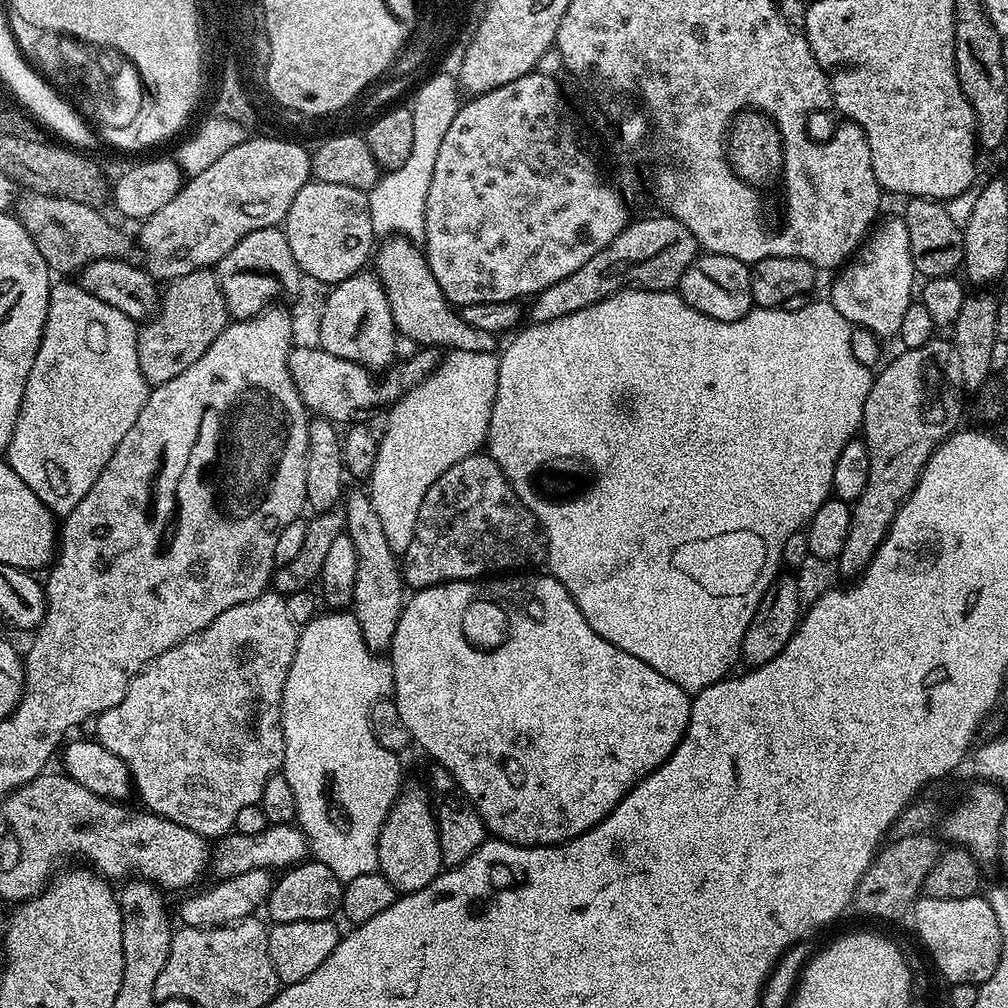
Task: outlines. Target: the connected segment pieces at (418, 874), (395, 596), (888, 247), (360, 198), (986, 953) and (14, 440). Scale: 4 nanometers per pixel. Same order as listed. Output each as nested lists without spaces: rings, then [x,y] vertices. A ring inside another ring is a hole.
[[[420,788],[401,791],[388,812],[382,834],[378,838],[378,871],[400,894],[422,890],[442,871],[436,813],[430,800],[428,804],[429,793],[425,792]]]
[[[352,487],[347,489],[342,500],[342,507],[346,514],[346,535],[354,542],[358,557],[357,577],[350,608],[358,618],[363,640],[368,648],[375,652],[382,652],[391,647],[406,592],[397,553],[390,550],[390,544],[386,542],[386,534],[382,531],[382,522],[374,510],[371,495],[365,489],[364,492],[360,489],[363,487]]]
[[[899,215],[886,216],[869,231],[847,267],[835,273],[830,306],[837,316],[856,328],[868,328],[881,338],[896,338],[900,335],[902,317],[914,302],[912,283],[918,280],[918,273],[912,265],[906,222]]]
[[[318,179],[304,184],[294,194],[282,227],[286,242],[290,242],[290,254],[294,254],[301,273],[323,286],[337,284],[361,271],[374,252],[368,198],[354,186]]]
[[[977,894],[957,900],[935,900],[924,896],[917,899],[914,905],[915,912],[916,932],[920,935],[921,942],[924,943],[923,951],[930,957],[932,964],[936,963],[937,970],[948,979],[949,985],[974,984],[979,986],[991,978],[1000,961],[1000,931],[998,918],[994,918],[994,910],[983,895]]]
[[[53,283],[44,336],[34,366],[30,366],[30,378],[26,378],[26,390],[22,394],[14,434],[8,443],[6,462],[57,517],[67,516],[86,494],[90,494],[90,486],[98,482],[98,474],[102,474],[106,462],[110,462],[114,450],[118,450],[118,442],[126,438],[126,430],[130,430],[134,418],[142,414],[150,385],[138,366],[137,331],[137,321],[122,314],[122,310],[114,310],[114,306],[106,306],[106,302],[98,302],[98,298],[79,283]]]

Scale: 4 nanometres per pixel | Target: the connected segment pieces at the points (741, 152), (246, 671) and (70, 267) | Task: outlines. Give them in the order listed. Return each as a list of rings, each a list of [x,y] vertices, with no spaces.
[[[748,100],[730,112],[724,130],[720,132],[720,164],[724,164],[724,170],[728,170],[730,176],[756,200],[752,220],[758,220],[762,238],[768,234],[776,240],[788,232],[790,226],[790,190],[784,188],[782,172],[782,166],[786,164],[784,152],[788,152],[786,136],[772,112],[750,104]]]
[[[266,590],[256,600],[242,602],[238,606],[230,606],[230,610],[222,610],[210,626],[206,626],[195,636],[186,638],[178,646],[158,654],[149,662],[139,674],[132,679],[122,702],[110,710],[100,713],[95,717],[95,739],[110,754],[118,754],[122,762],[132,775],[135,795],[140,795],[140,800],[147,811],[156,816],[166,818],[170,822],[178,822],[178,826],[186,826],[186,830],[194,830],[205,838],[219,838],[229,835],[234,829],[234,818],[246,806],[259,804],[262,798],[262,789],[266,782],[270,782],[272,776],[277,775],[284,766],[284,727],[282,726],[282,694],[286,686],[286,678],[290,674],[290,662],[294,662],[294,650],[296,649],[296,637],[298,625],[290,618],[286,610],[286,599],[275,590]]]
[[[35,194],[25,196],[24,201],[21,199],[15,205],[14,215],[22,227],[28,231],[34,246],[38,246],[38,254],[42,254],[42,258],[53,273],[72,272],[76,274],[95,260],[111,260],[129,255],[127,234],[119,232],[99,212],[101,211],[99,207],[70,201],[60,196]]]

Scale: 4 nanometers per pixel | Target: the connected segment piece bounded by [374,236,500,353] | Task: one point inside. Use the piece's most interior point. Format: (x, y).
(420, 311)

